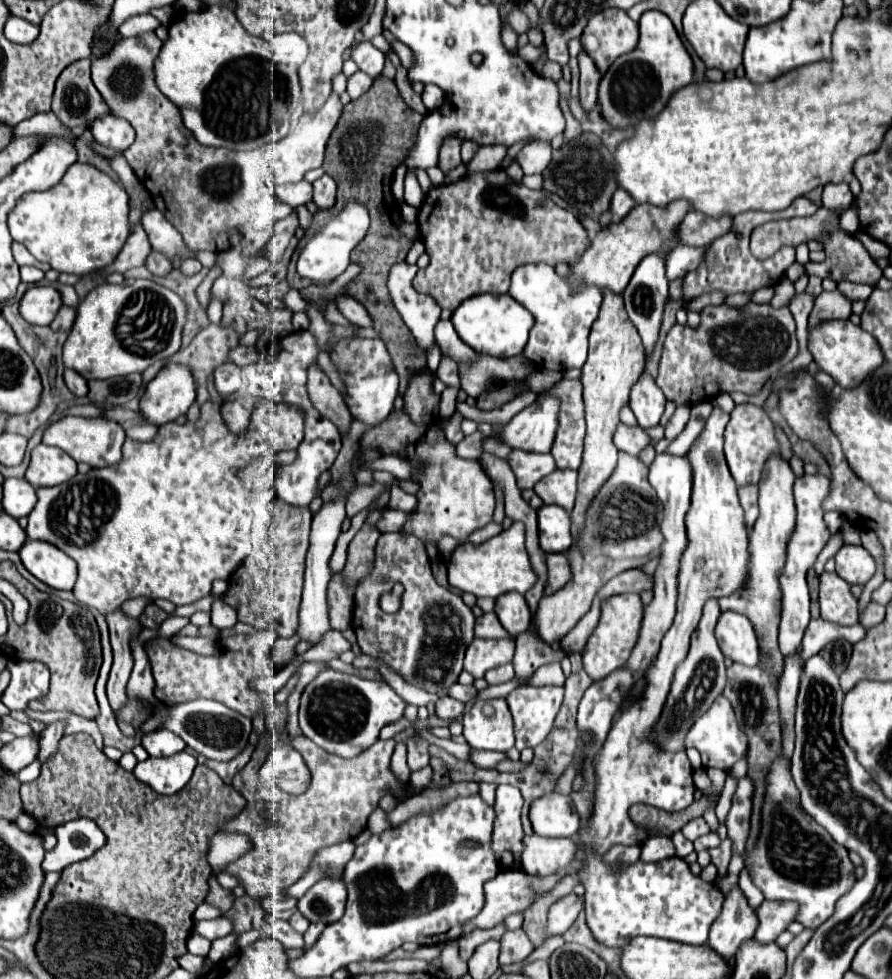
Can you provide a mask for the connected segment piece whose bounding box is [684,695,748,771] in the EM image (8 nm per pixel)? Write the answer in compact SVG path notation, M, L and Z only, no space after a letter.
M720 695L712 703L712 707L700 719L696 719L696 723L688 731L688 737L684 739L684 745L696 747L700 751L704 767L716 767L716 769L722 769L722 771L730 771L732 765L736 761L740 761L744 757L746 749L748 749L746 735L740 731L736 717L734 717L734 709L724 695Z

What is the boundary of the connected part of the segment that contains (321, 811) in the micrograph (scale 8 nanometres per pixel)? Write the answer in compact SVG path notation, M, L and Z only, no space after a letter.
M264 733L250 763L232 781L232 787L248 801L246 807L236 817L218 825L218 831L244 833L250 837L252 849L244 853L244 857L228 863L224 873L238 877L244 891L256 901L262 901L278 889L294 885L304 875L312 855L320 847L354 839L358 833L362 833L366 829L368 815L378 807L378 801L384 793L406 797L406 785L396 781L390 771L390 753L396 745L392 739L378 739L378 743L356 755L356 759L344 759L316 747L316 743L304 735L288 737L290 745L302 753L312 773L312 783L304 793L304 799L290 795L268 795L268 791L258 781L258 771L264 765L264 757L272 743L278 739L282 739L280 733Z

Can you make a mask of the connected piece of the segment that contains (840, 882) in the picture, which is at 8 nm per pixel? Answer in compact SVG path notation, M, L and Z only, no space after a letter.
M780 751L766 775L766 795L762 801L762 829L754 849L742 853L744 867L752 875L754 885L768 901L796 901L796 921L806 929L820 927L832 913L836 901L854 885L854 867L848 851L838 845L824 827L820 827L802 807L800 791L792 783L790 759Z

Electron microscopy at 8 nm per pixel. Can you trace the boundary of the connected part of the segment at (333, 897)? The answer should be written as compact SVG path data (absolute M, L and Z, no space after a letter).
M322 879L298 899L298 911L310 923L336 923L344 915L346 887L342 879Z

